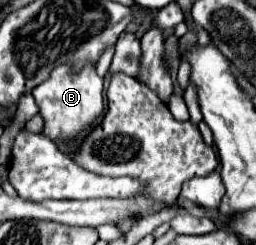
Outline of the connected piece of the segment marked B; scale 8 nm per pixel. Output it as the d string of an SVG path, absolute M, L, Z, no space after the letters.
M68 64L54 68L50 78L32 90L32 96L40 110L38 114L44 120L42 134L54 142L68 144L76 140L84 130L92 130L96 126L96 120L104 112L102 88L104 80L96 74L92 66L84 66L78 74L72 74Z

